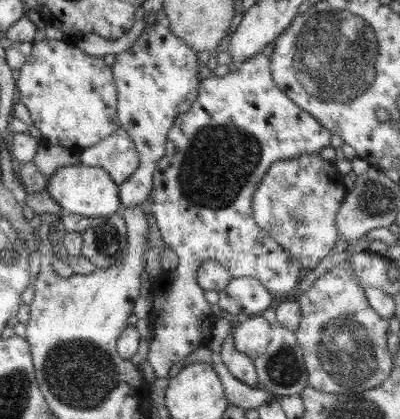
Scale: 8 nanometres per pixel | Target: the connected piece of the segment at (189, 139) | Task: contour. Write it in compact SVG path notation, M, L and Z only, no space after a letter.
M262 53L256 54L254 57L244 60L240 65L239 69L229 74L224 74L222 78L213 77L206 78L200 81L199 95L196 100L192 103L190 110L180 113L170 127L166 139L166 152L164 156L158 161L155 173L153 174L154 188L152 192L148 195L146 200L146 205L154 213L155 221L157 222L158 230L160 231L161 237L165 244L167 244L176 254L178 255L178 265L175 271L170 271L170 279L168 281L167 288L164 288L164 300L162 300L162 288L152 288L154 292L154 298L156 302L152 302L151 310L151 321L152 321L152 336L148 340L150 344L150 352L148 354L147 361L155 372L157 378L169 378L168 372L170 372L170 367L178 362L182 362L184 358L190 355L199 347L206 347L210 344L212 340L212 328L217 322L217 318L214 313L212 313L211 305L206 301L203 296L204 290L197 284L197 271L200 265L204 261L216 260L222 266L225 266L228 271L234 270L233 278L241 277L251 277L252 279L257 279L264 285L264 287L272 294L276 295L286 295L293 293L303 276L299 260L293 257L288 251L280 246L279 242L276 242L265 230L262 230L254 220L252 201L253 194L255 193L256 187L259 185L260 179L267 173L270 165L276 161L283 161L291 158L298 158L301 155L319 153L322 148L330 147L331 132L324 126L320 125L319 122L311 115L308 111L302 110L295 102L292 102L291 98L288 98L274 83L272 79L272 67L270 66L270 59L263 55Z

